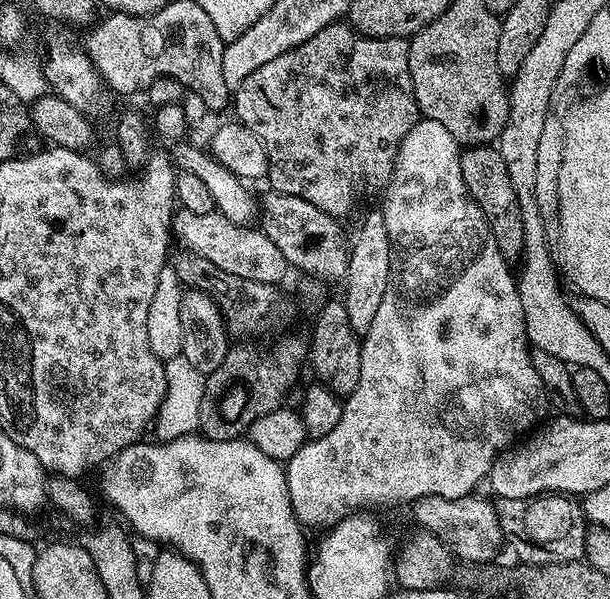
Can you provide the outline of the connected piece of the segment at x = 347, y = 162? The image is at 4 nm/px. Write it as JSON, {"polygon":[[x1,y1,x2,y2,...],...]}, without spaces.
{"polygon":[[344,21,332,22,327,28,315,32,315,36,311,36,311,40,299,44,293,50,283,52,283,56,275,56,266,60,264,64,251,72,242,83,235,87,235,97,232,99,231,106,233,110,237,109,236,121,261,122,261,126,256,127,256,131,267,148,269,157,267,182,270,182,269,186,284,194,299,196,303,200,315,204,315,208,327,212,333,218,344,219,344,214,356,204,360,194,365,194,368,190,380,191,389,183,389,177,393,175,393,162,397,158,397,149,401,147,403,136,407,136,407,132,411,132,411,128,417,123,419,111,413,95,413,81,409,71,409,43,403,38,367,38,358,34,352,25,346,24]]}

